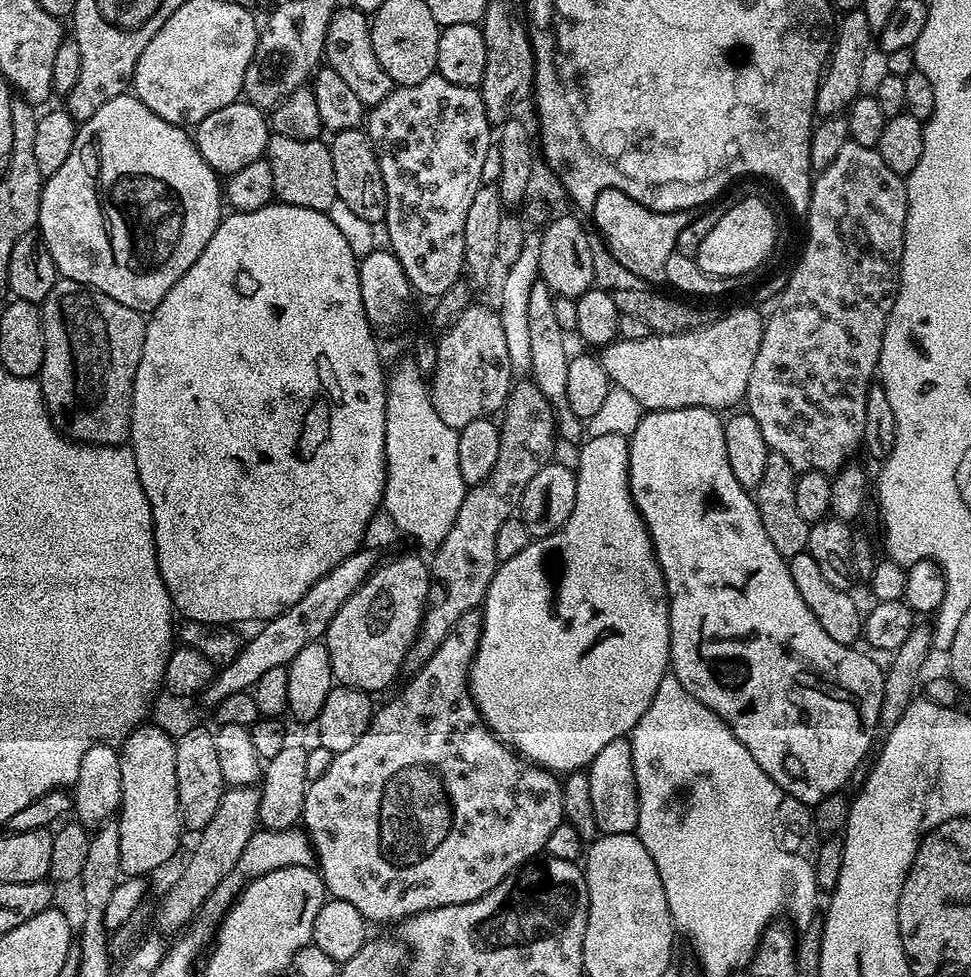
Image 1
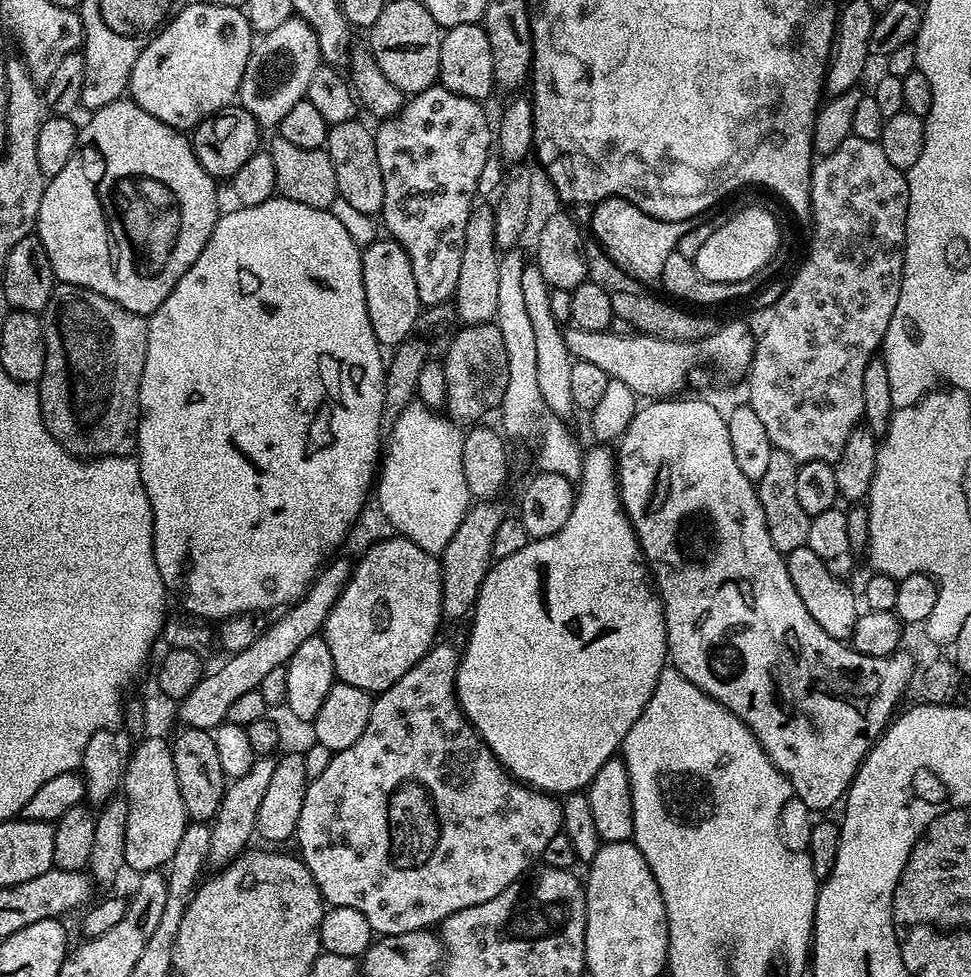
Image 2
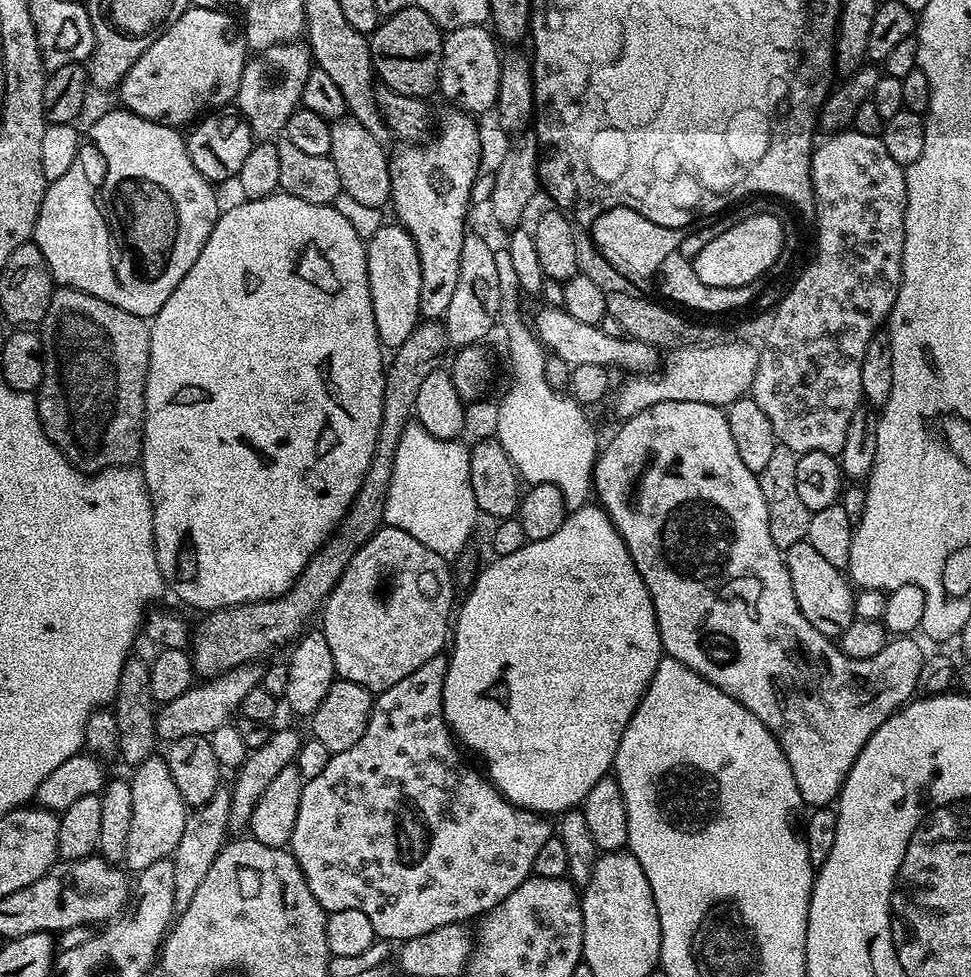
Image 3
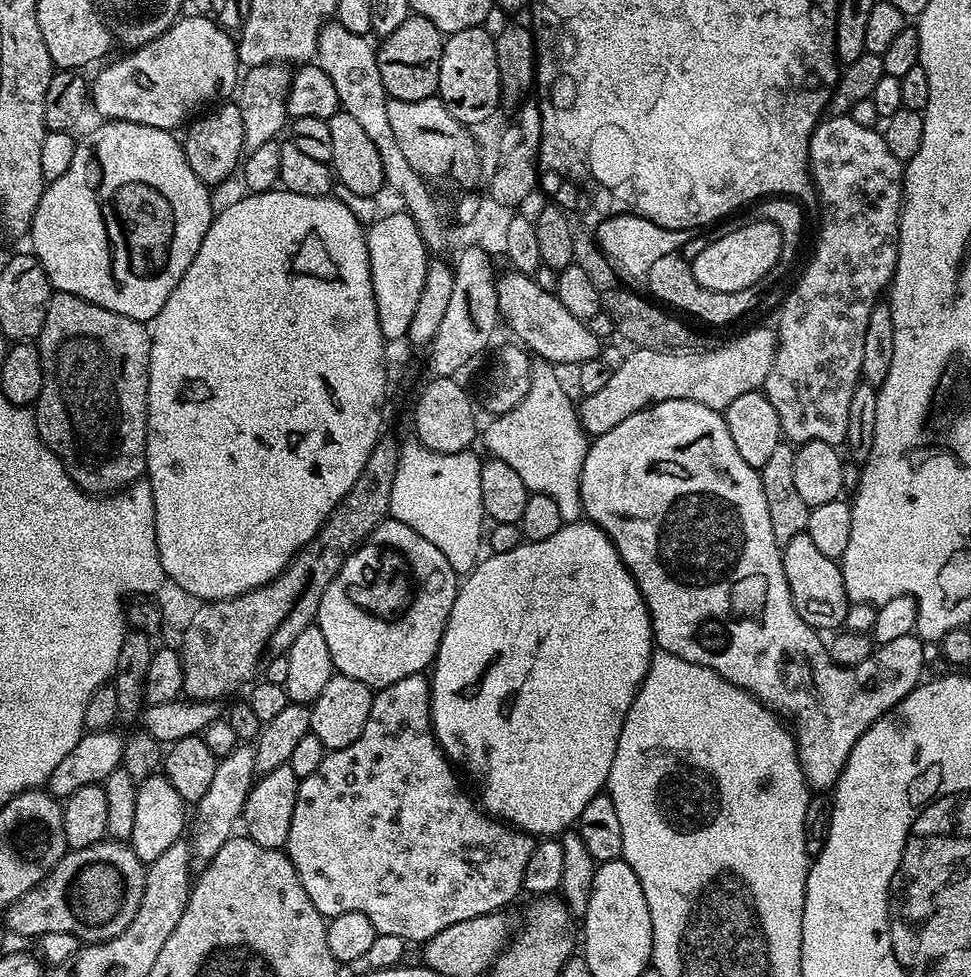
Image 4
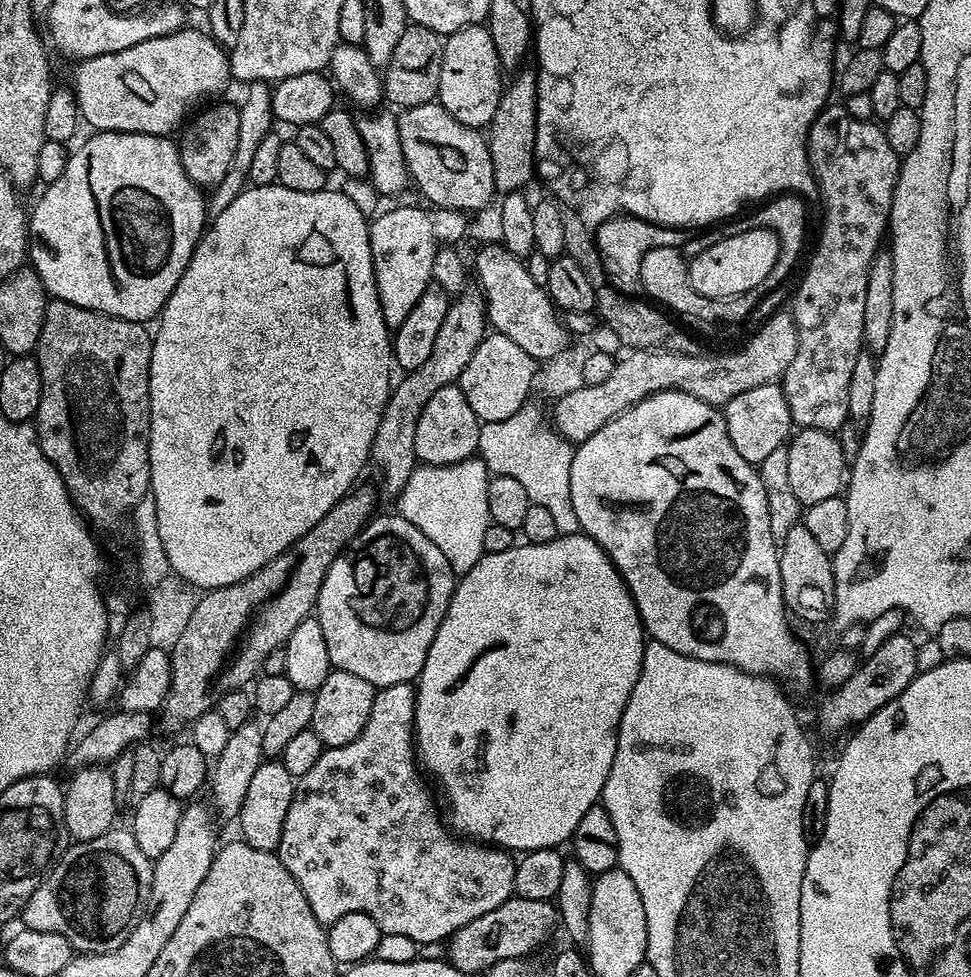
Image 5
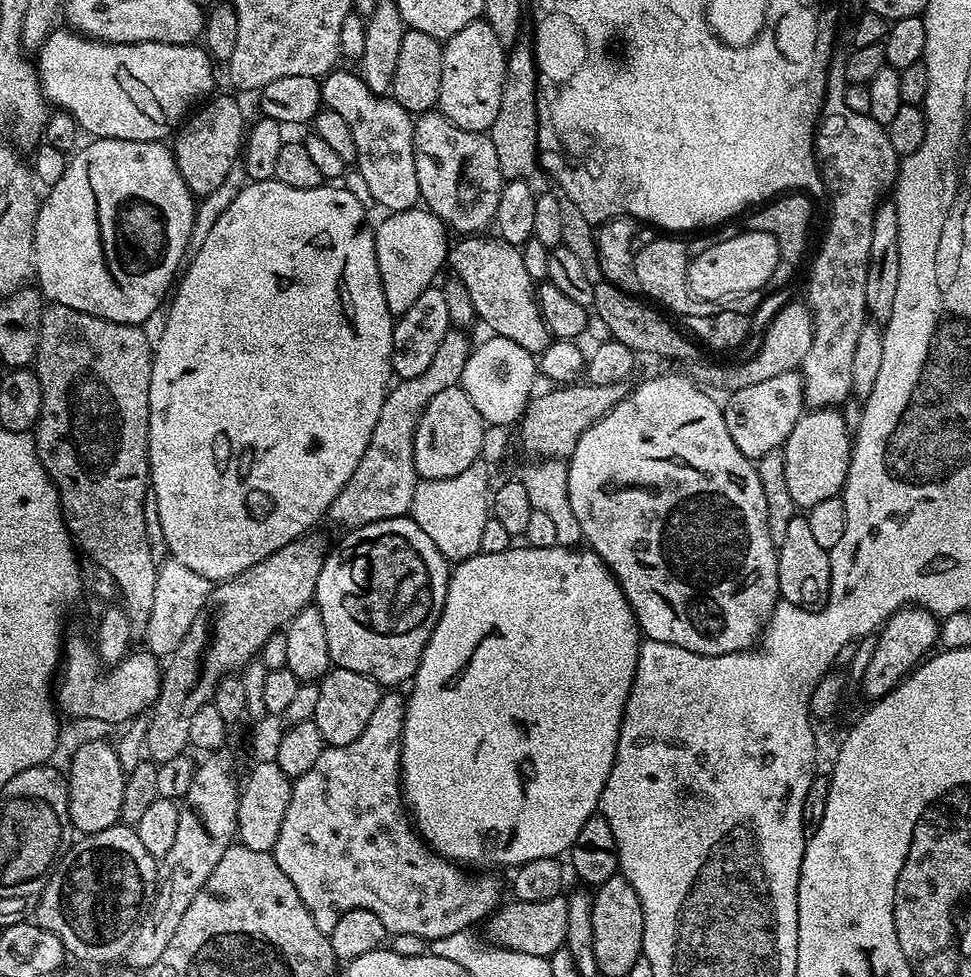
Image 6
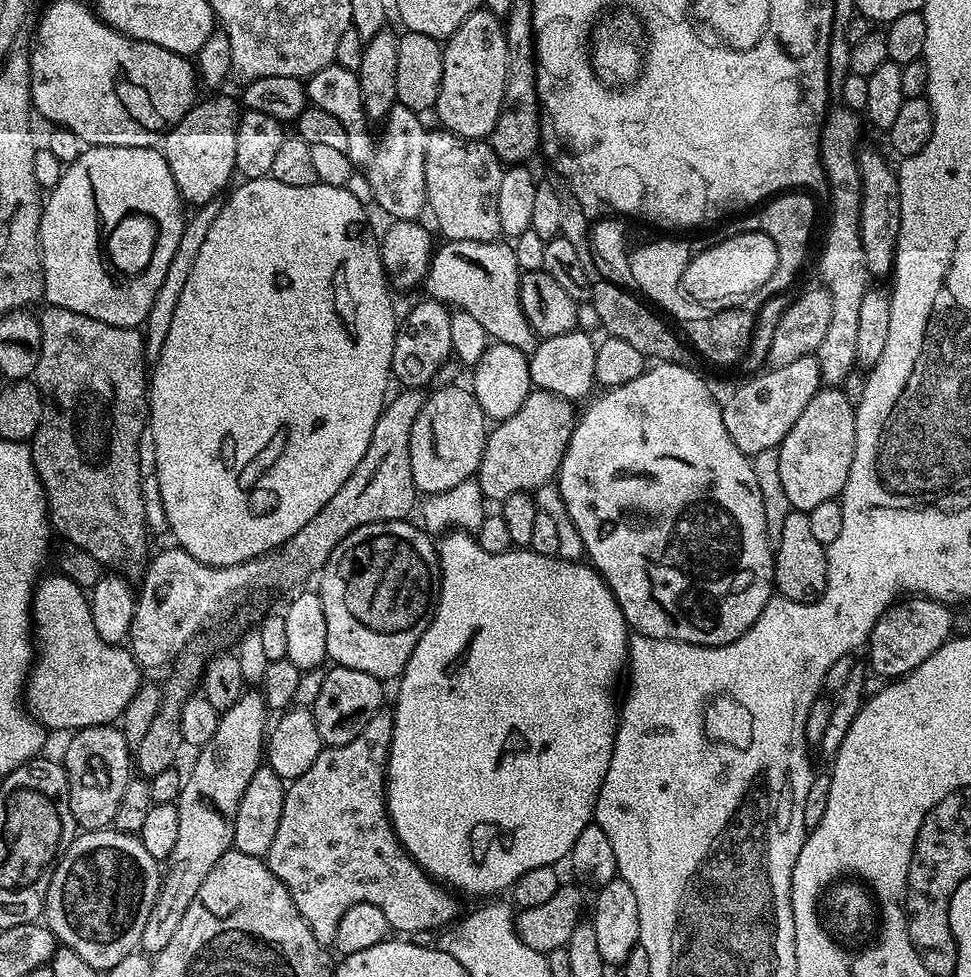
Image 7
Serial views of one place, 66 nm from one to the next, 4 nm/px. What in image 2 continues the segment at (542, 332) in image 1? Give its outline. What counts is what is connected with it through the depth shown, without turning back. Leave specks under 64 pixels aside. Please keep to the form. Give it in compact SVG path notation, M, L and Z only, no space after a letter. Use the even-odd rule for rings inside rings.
M534 262L527 263L522 272L521 289L526 313L534 333L534 349L536 351L536 373L540 396L546 408L561 420L568 420L576 407L571 397L571 371L573 359L566 346L563 327L552 313L549 292L551 288L538 270Z

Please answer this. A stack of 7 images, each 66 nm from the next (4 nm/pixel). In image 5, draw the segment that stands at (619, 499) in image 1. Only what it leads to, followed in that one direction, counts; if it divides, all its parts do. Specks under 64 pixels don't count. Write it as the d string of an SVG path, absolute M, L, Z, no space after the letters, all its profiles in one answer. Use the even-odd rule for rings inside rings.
M581 531L572 535L558 534L550 542L520 542L510 550L489 552L481 556L469 572L463 573L452 592L452 601L442 618L442 626L438 626L434 642L430 642L430 654L426 654L426 662L415 685L416 754L423 771L429 777L432 775L444 791L444 800L448 803L446 816L451 827L461 837L473 842L487 842L513 854L567 845L574 830L578 830L578 822L582 822L586 810L597 807L610 766L614 766L622 710L626 710L630 690L634 690L634 682L638 682L645 643L644 624L620 571L612 565L602 546Z

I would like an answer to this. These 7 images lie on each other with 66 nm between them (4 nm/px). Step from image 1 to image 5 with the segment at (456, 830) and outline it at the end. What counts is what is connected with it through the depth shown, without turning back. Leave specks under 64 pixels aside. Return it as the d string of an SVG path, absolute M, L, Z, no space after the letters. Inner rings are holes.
M395 684L377 691L374 706L370 710L370 718L366 718L366 726L362 726L362 734L354 738L346 746L325 748L323 754L296 780L296 793L290 802L290 811L286 813L286 826L282 826L282 842L278 855L282 866L290 870L294 882L306 894L306 902L310 902L310 910L314 910L314 918L325 926L338 922L342 914L370 914L374 922L378 922L383 934L402 934L412 938L419 946L440 944L453 936L466 922L474 922L474 918L502 906L514 894L514 874L516 873L517 857L513 853L495 847L487 842L473 842L450 831L449 825L442 819L442 812L436 809L428 788L424 785L421 765L416 754L416 690L412 684Z

